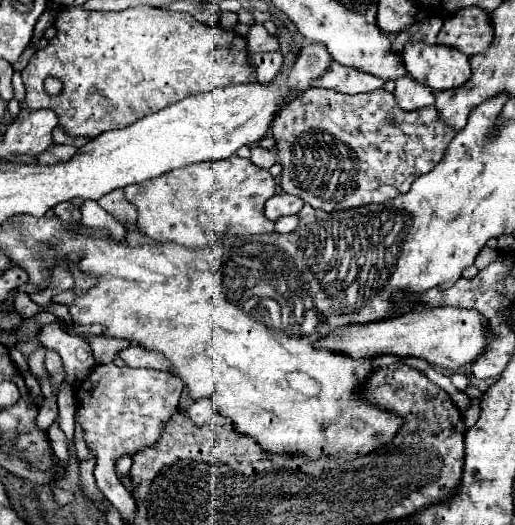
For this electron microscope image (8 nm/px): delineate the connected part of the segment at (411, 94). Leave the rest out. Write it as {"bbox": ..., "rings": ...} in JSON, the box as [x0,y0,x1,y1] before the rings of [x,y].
{"bbox":[394,78,434,110],"rings":[[[398,78],[394,98],[402,110],[418,110],[434,104],[434,90],[426,90],[426,86],[418,86],[410,82],[410,78]]]}

